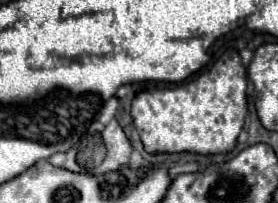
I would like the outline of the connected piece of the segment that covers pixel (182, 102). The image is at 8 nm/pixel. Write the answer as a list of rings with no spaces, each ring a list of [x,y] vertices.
[[[228,48],[212,68],[174,88],[142,90],[132,100],[134,126],[146,152],[230,152],[246,118],[246,68],[240,54]]]

